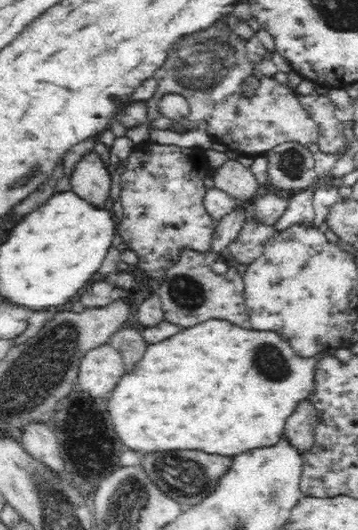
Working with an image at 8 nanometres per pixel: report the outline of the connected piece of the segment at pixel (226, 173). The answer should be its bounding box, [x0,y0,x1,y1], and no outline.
[208,159,260,202]

